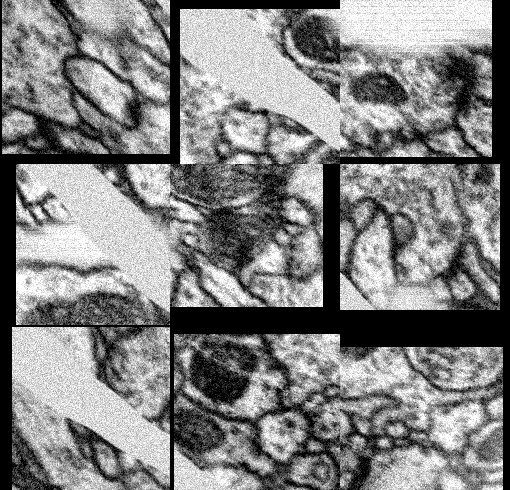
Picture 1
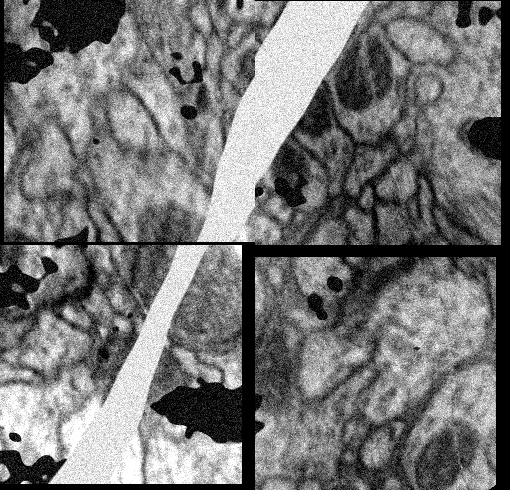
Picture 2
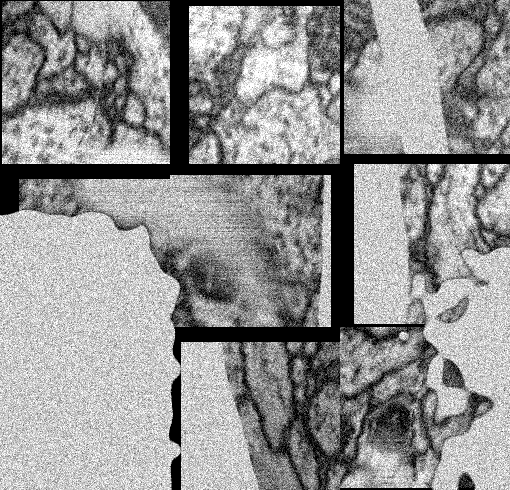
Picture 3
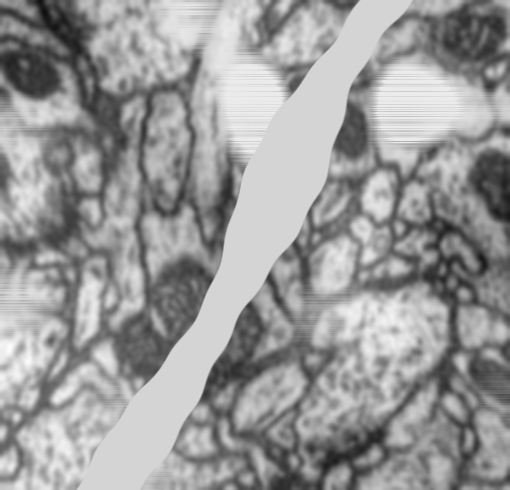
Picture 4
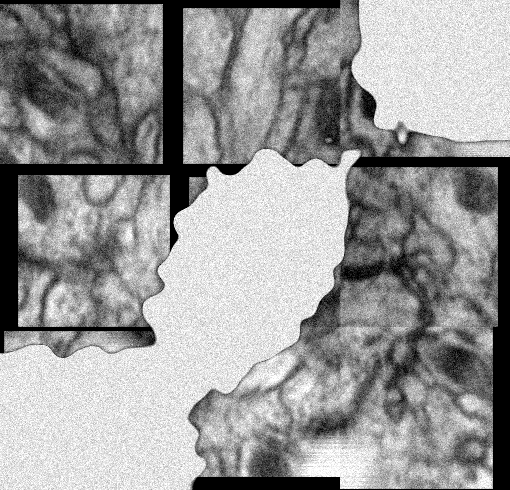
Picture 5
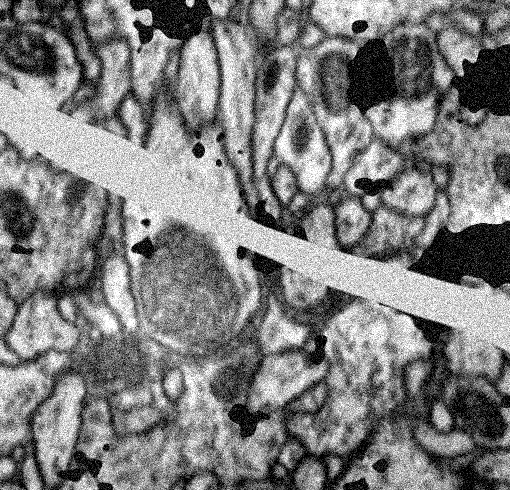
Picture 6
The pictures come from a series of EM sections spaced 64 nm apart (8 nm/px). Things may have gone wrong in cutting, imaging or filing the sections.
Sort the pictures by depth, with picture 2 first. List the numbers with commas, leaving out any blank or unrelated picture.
2, 6, 1, 5, 4, 3

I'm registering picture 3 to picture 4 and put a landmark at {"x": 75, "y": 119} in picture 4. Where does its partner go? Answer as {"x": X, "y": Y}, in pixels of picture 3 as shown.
{"x": 243, "y": 314}

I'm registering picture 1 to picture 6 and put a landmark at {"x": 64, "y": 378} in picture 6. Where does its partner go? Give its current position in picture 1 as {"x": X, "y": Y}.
{"x": 214, "y": 282}

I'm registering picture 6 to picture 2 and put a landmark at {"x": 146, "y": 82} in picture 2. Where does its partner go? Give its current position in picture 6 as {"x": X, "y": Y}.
{"x": 226, "y": 28}

